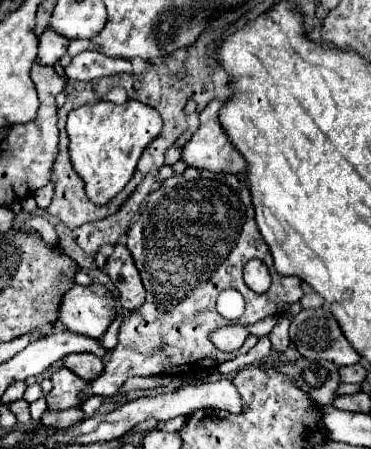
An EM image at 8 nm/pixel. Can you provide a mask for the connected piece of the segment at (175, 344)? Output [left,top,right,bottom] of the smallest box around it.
[84,168,302,398]

